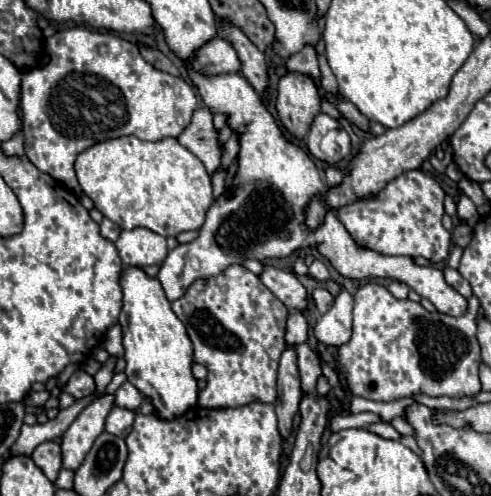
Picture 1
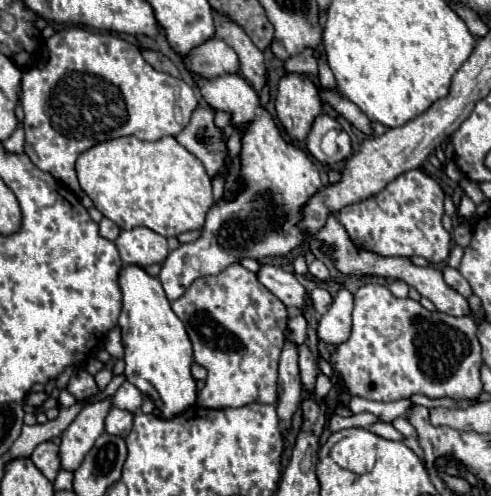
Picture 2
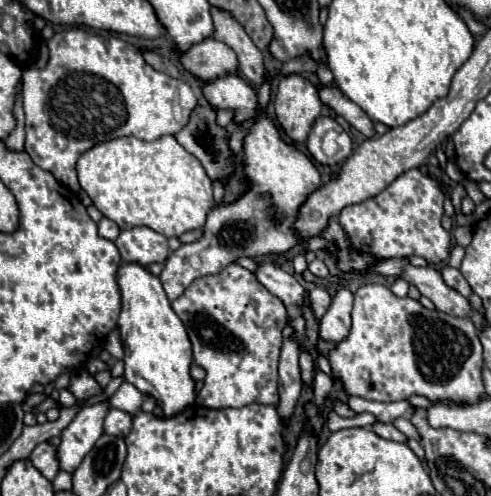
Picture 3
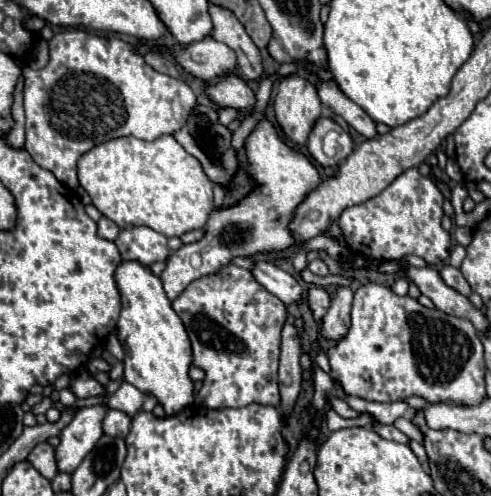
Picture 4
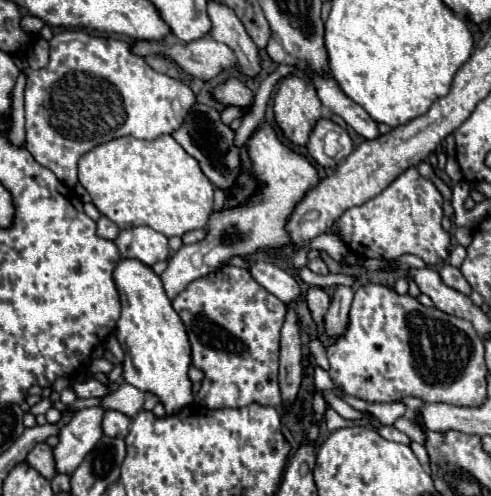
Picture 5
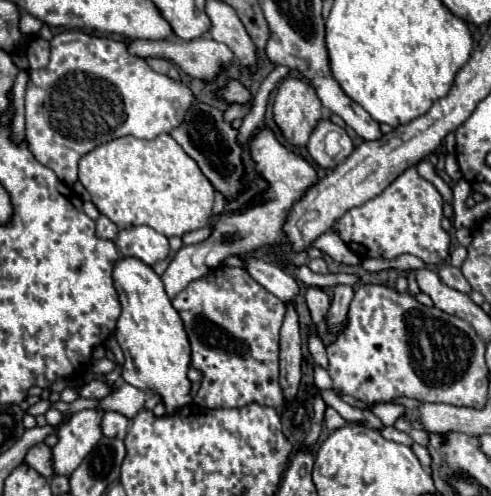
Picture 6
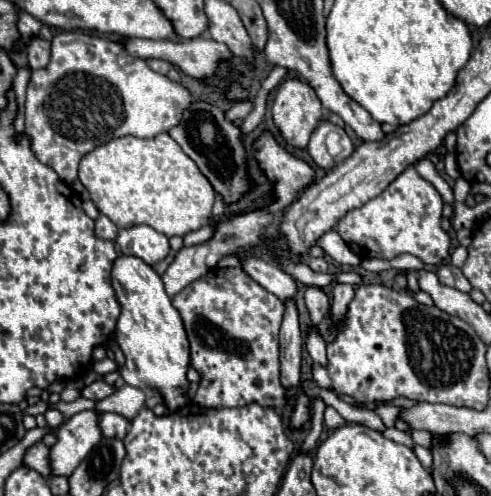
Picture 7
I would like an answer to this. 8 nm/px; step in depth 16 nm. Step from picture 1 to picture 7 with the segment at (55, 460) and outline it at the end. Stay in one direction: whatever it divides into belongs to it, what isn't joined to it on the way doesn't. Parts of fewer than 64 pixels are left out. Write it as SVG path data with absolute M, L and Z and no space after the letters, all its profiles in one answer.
M38 442L38 444L34 444L34 446L30 446L30 448L26 450L26 454L24 454L24 458L22 458L22 464L24 464L26 468L32 468L32 470L36 470L36 472L40 472L42 476L48 478L48 476L50 476L48 452L50 452L50 448L44 446L42 442Z

